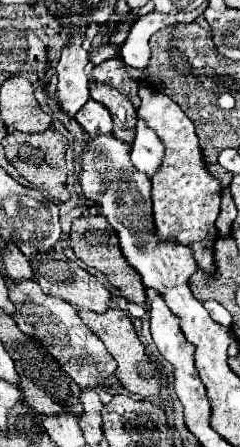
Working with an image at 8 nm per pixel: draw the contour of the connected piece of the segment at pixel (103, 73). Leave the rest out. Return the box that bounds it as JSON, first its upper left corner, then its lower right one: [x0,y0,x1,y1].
[93,59,141,107]

